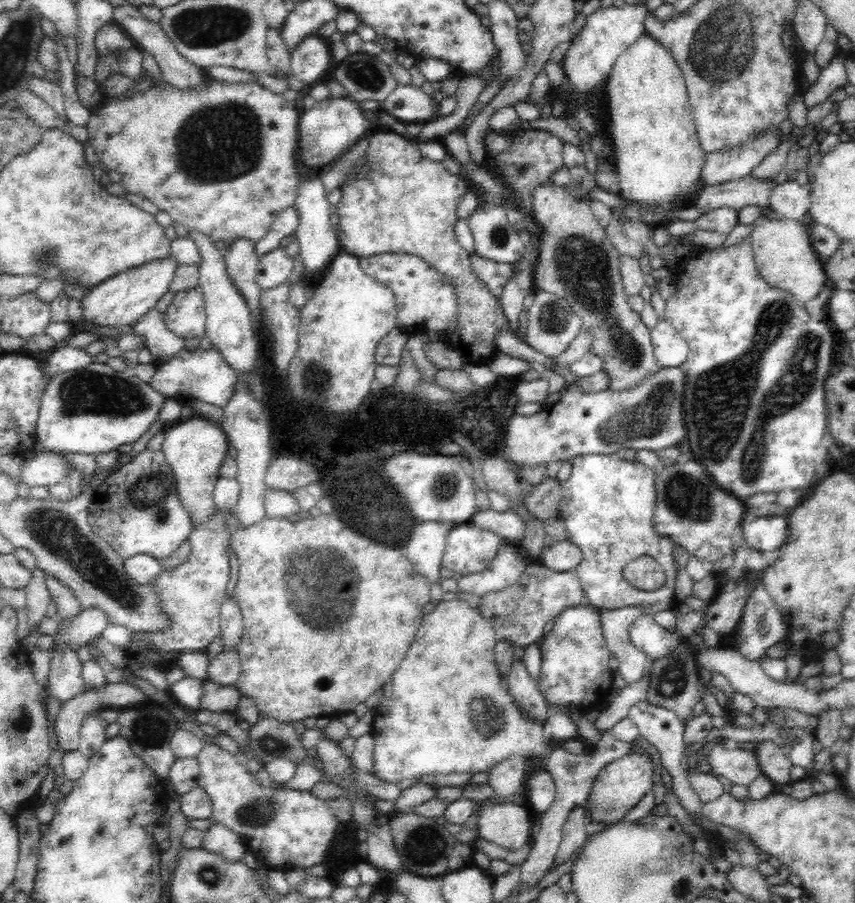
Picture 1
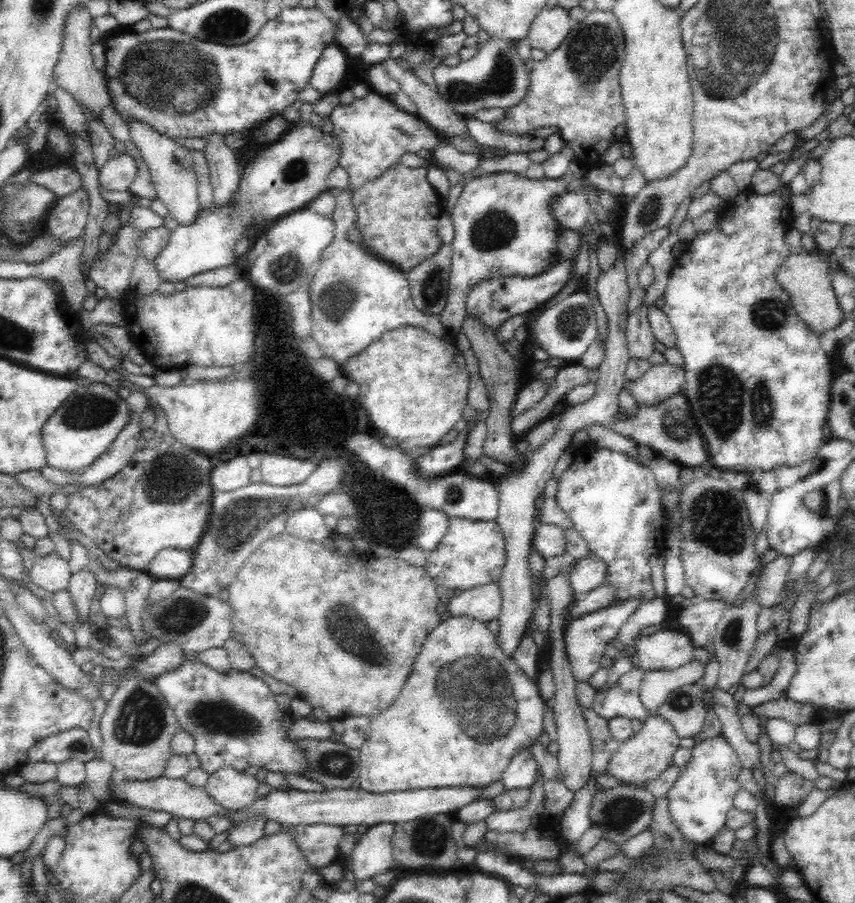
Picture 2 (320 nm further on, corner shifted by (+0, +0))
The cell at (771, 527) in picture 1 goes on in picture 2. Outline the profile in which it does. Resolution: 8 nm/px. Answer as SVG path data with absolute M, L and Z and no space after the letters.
M818 471L809 475L785 489L778 488L772 494L772 504L768 508L766 534L769 542L769 548L772 548L780 555L792 557L802 550L812 547L818 547L818 544L826 538L829 531L829 525L825 523L817 512L812 512L806 508L803 499L806 492L823 489L829 482L825 471Z

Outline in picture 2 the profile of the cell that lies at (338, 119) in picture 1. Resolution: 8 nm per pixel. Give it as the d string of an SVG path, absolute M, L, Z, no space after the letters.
M301 124L288 129L279 141L260 148L242 167L237 193L227 205L220 208L203 206L192 224L179 224L171 232L167 246L152 262L160 273L161 281L177 284L202 272L235 265L238 240L252 235L252 229L262 231L274 219L308 207L320 193L328 190L326 179L339 165L339 154L335 134L328 135L320 127Z

